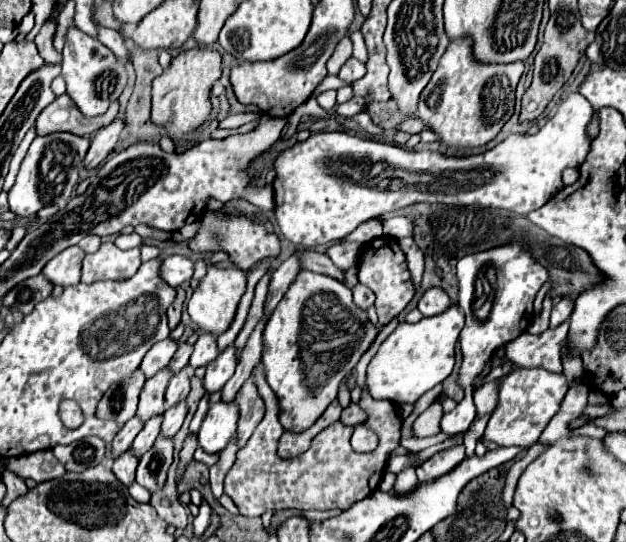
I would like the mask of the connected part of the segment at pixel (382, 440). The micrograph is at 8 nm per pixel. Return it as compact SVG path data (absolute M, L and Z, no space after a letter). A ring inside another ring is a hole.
M255 373L255 383L259 387L259 393L265 401L265 419L259 423L259 427L255 429L255 433L251 435L251 439L247 441L245 447L241 447L237 451L237 461L235 465L229 469L227 477L225 477L225 493L235 501L235 505L239 507L241 515L245 517L257 517L257 515L263 515L267 509L349 509L355 501L361 501L363 497L367 497L369 493L373 493L385 473L385 467L387 467L387 461L393 453L393 449L397 449L401 445L401 417L397 417L397 411L395 411L395 403L391 401L377 401L371 397L369 393L369 387L365 385L363 393L361 393L361 399L359 399L359 407L367 413L367 421L363 421L361 425L365 427L373 427L373 431L379 435L379 447L371 453L355 453L351 449L351 435L355 431L355 425L345 425L341 419L335 421L335 425L329 425L325 427L311 443L311 447L299 455L299 457L293 457L293 459L281 459L277 455L277 443L279 443L279 437L281 437L281 423L277 421L279 417L279 405L277 405L277 395L273 393L273 389L269 389L267 381L263 375L257 375Z

